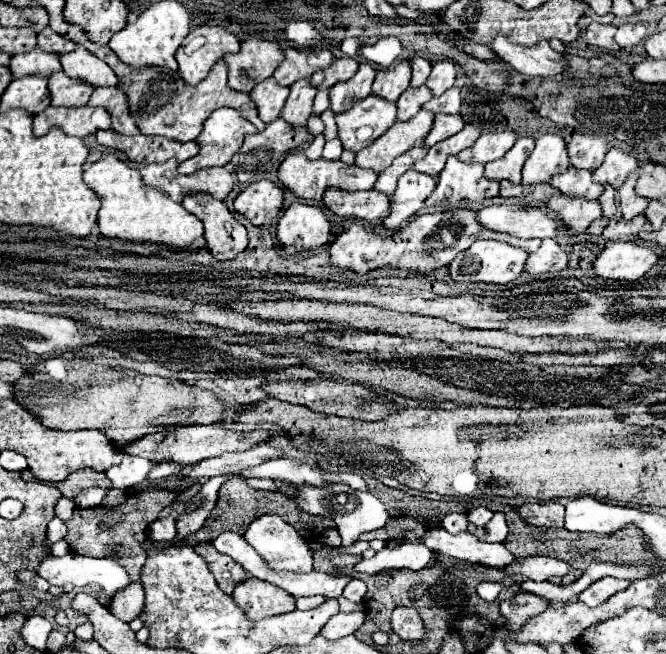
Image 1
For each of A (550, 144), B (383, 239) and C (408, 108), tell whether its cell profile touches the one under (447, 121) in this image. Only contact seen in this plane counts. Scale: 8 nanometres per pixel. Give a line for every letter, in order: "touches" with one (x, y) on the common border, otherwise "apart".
A: apart
B: apart
C: apart

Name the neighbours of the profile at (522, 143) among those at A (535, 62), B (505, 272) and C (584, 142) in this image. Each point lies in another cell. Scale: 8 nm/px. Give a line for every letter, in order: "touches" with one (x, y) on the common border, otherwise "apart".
A: apart
B: apart
C: apart

